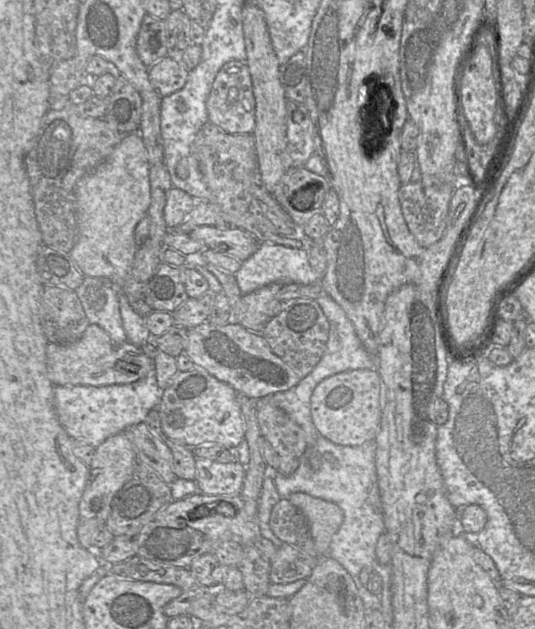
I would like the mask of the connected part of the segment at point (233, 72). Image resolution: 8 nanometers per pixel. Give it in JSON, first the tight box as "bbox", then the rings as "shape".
{"bbox":[206,60,256,134],"shape":[[[232,60],[217,73],[206,100],[208,121],[230,134],[253,134],[256,102],[250,71],[245,62]]]}

